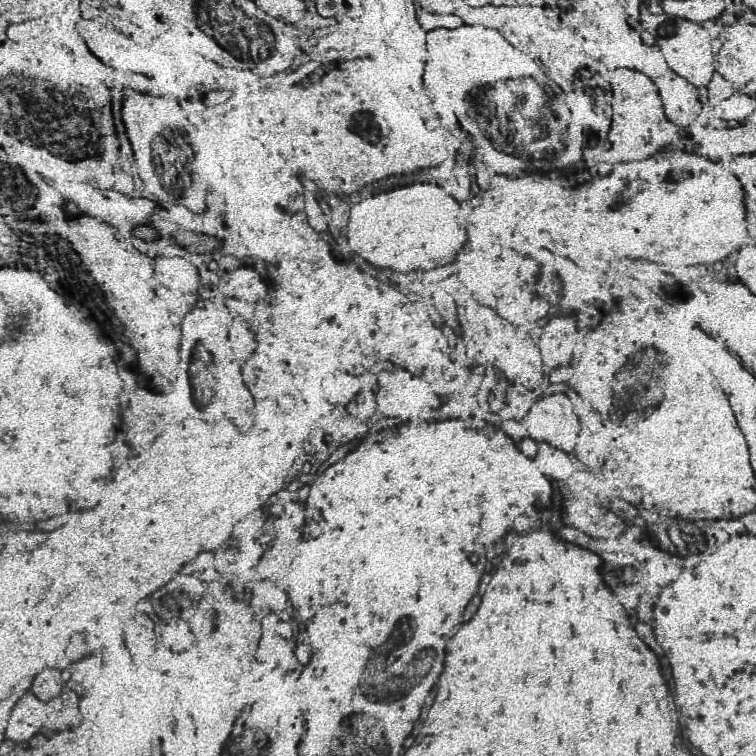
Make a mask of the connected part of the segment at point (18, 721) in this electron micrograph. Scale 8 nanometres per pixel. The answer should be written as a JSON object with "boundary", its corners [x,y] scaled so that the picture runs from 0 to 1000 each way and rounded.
{"boundary":[[[36,917],[25,927],[25,933],[15,940],[15,946],[9,951],[9,967],[7,967],[7,972],[17,983],[30,983],[30,980],[41,978],[46,972],[46,967],[52,962],[57,962],[57,956],[60,956],[57,930]]]}

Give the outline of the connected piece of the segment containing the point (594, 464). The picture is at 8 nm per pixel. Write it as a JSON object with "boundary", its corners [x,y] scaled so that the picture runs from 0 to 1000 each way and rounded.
{"boundary":[[[755,520],[755,530],[769,557],[761,604],[779,620],[795,620],[803,607],[803,578],[798,578],[800,562],[795,560],[795,549],[769,522]]]}

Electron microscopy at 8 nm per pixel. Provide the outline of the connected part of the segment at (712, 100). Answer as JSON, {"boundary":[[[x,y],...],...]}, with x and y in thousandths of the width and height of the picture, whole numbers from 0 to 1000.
{"boundary":[[[951,97],[943,99],[940,110],[935,112],[935,120],[938,120],[938,131],[935,131],[935,136],[938,136],[940,142],[946,142],[948,136],[964,131],[964,128],[972,123],[972,118],[970,118],[970,115],[967,115]]]}

